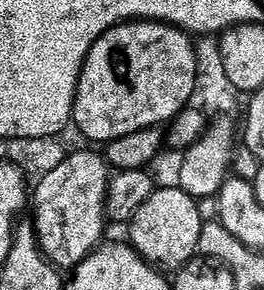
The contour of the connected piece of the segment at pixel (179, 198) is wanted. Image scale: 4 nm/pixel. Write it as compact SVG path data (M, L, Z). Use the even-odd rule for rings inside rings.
M181 188L153 189L150 200L146 200L142 208L138 208L127 227L127 237L132 249L137 250L149 266L157 267L164 272L179 272L198 254L198 240L202 236L205 224L199 219L198 208L197 199L190 197Z

